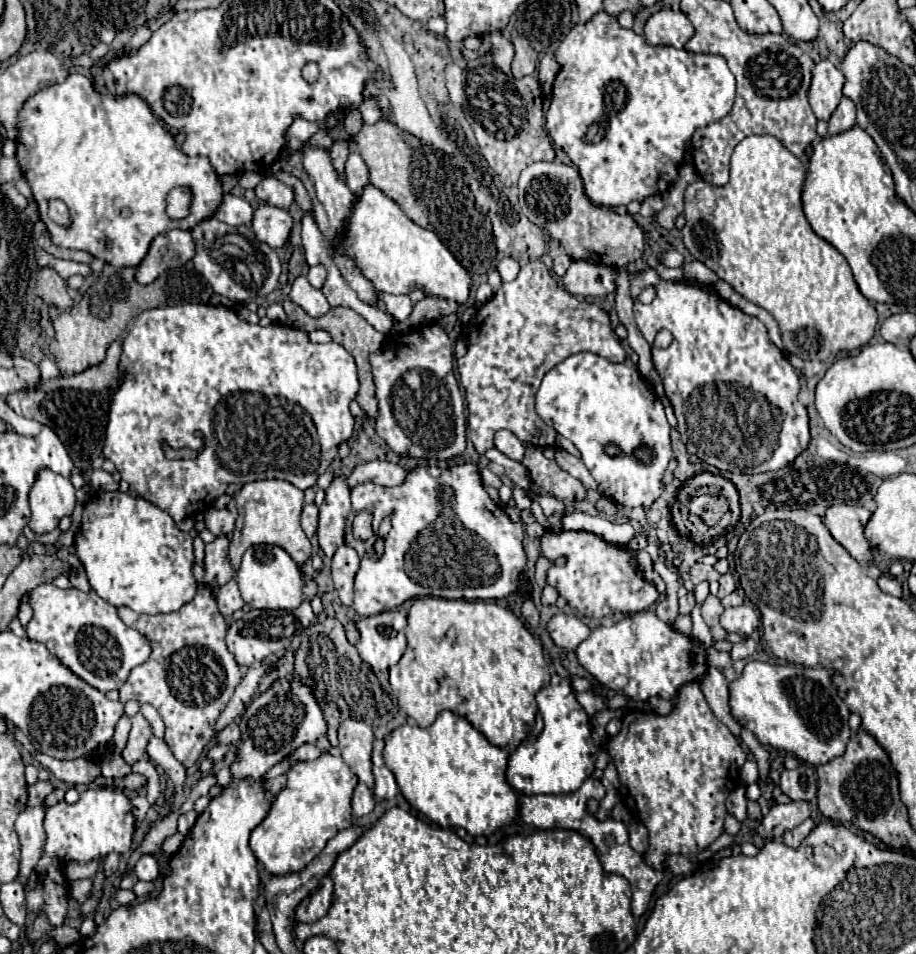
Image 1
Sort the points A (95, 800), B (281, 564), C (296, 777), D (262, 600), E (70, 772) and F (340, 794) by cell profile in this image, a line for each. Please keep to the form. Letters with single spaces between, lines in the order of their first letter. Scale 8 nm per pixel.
A
B D
C F
E

